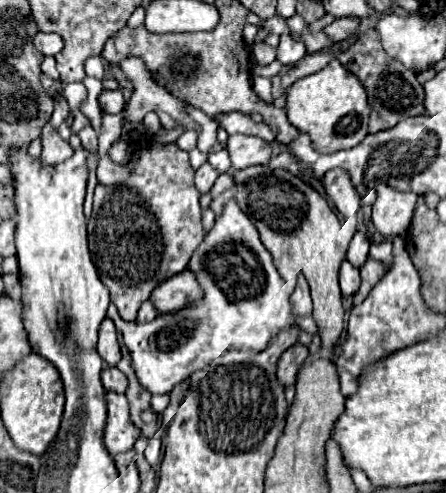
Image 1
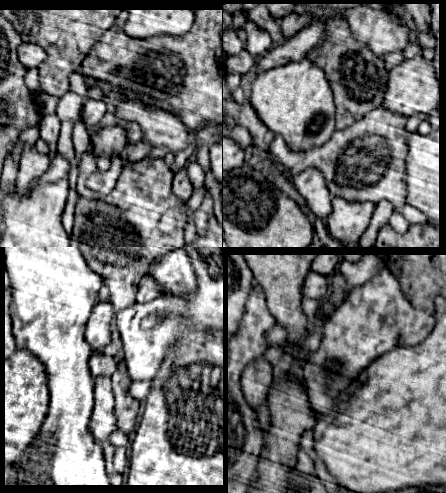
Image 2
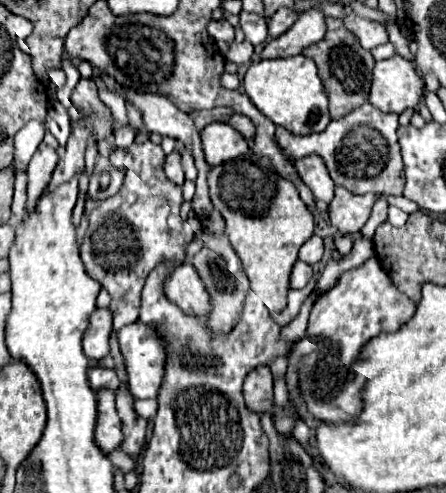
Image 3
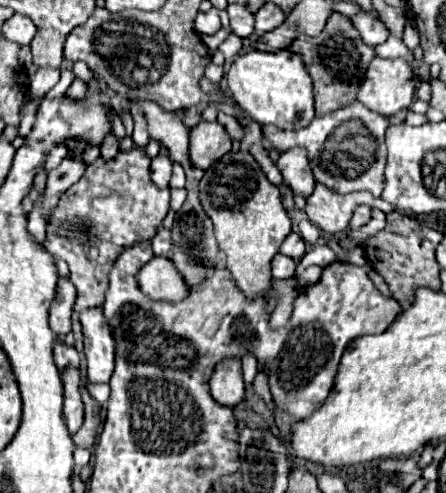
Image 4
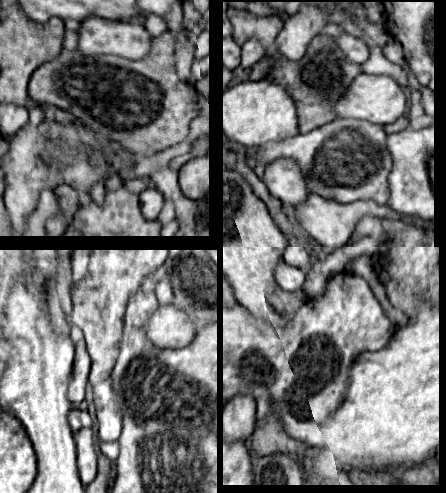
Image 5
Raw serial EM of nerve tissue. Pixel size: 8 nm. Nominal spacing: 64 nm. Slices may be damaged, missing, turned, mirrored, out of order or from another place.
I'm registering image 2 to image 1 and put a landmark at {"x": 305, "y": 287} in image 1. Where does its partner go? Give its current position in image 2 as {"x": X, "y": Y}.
{"x": 264, "y": 299}

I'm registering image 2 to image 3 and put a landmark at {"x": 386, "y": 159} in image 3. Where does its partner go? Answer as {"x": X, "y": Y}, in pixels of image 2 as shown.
{"x": 388, "y": 165}

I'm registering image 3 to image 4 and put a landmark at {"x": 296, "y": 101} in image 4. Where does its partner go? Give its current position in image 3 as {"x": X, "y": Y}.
{"x": 310, "y": 104}

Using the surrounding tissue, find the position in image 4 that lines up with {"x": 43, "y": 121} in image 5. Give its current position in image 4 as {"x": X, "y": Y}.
{"x": 73, "y": 81}

